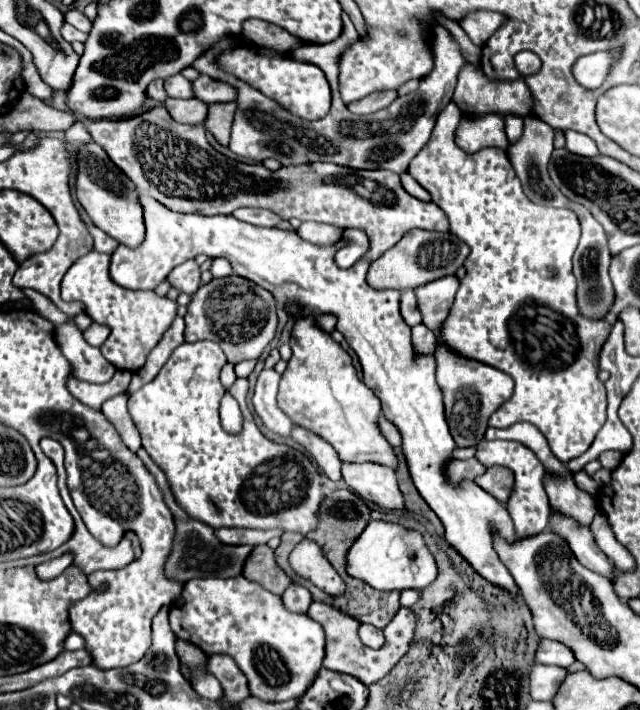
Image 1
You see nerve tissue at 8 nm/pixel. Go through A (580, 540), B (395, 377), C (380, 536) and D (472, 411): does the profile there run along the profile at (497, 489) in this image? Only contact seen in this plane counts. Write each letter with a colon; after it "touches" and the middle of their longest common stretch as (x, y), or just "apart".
A: apart
B: touches (489, 493)
C: apart
D: apart

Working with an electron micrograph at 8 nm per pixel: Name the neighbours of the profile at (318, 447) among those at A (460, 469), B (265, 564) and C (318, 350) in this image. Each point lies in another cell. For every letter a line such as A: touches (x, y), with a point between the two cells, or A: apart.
A: apart
B: apart
C: touches (322, 439)

